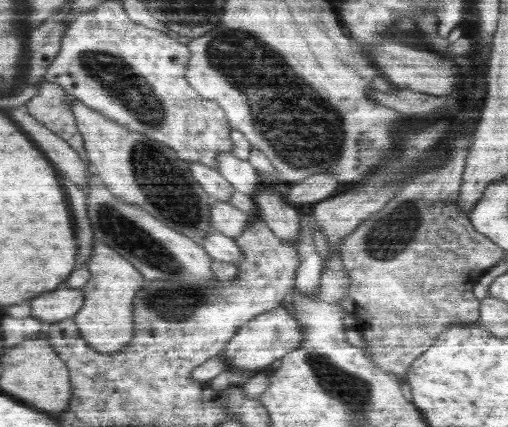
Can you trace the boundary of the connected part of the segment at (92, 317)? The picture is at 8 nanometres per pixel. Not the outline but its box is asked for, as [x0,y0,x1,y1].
[72,241,146,354]

